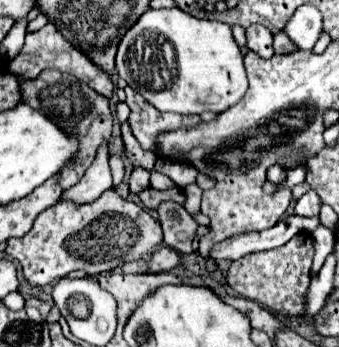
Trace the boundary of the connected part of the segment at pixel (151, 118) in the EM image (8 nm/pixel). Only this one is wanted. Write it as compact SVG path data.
M125 88L127 94L127 106L131 108L131 116L129 116L129 124L133 128L133 134L137 138L137 142L149 150L155 152L157 148L157 136L161 132L171 132L177 128L183 128L183 116L181 114L161 114L157 112L139 92L135 92L133 88Z

